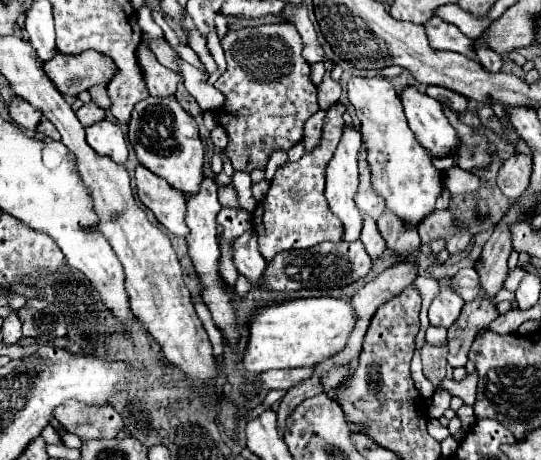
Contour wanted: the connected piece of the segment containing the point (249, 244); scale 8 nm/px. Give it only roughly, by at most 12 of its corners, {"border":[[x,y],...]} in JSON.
{"border":[[255,231],[233,241],[233,263],[239,273],[259,285],[265,259]]}

